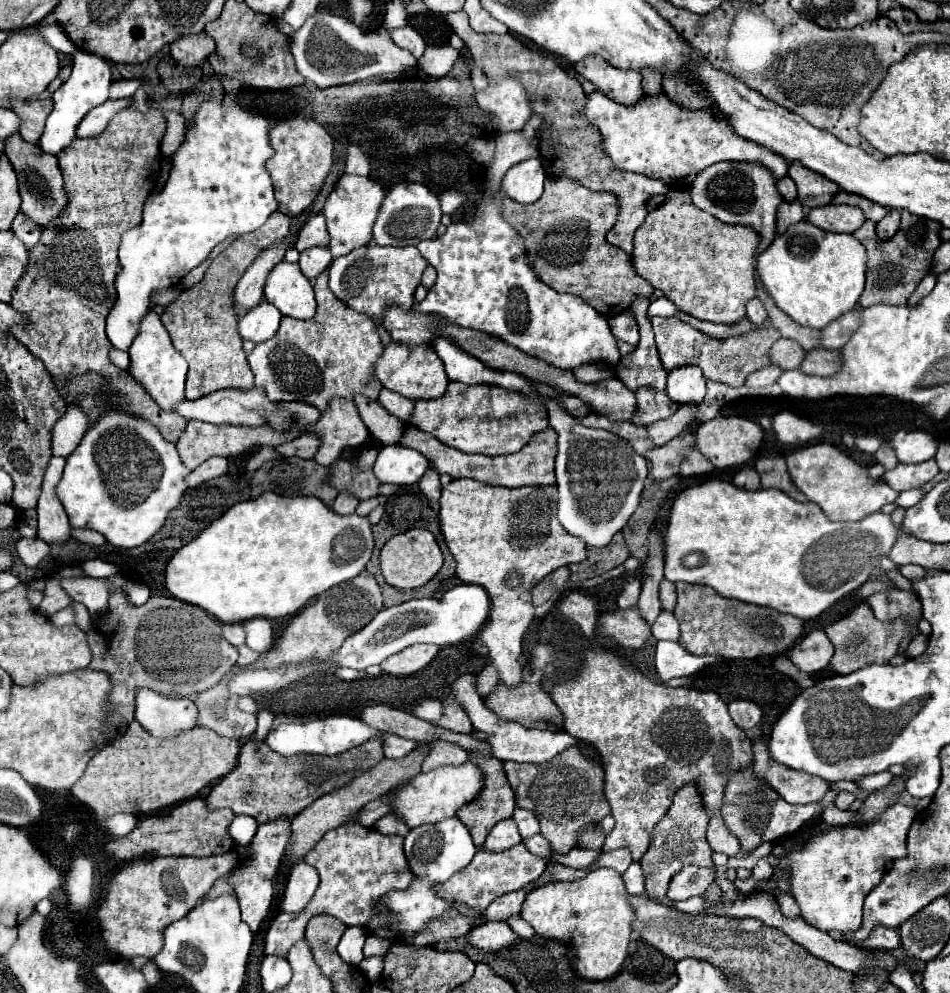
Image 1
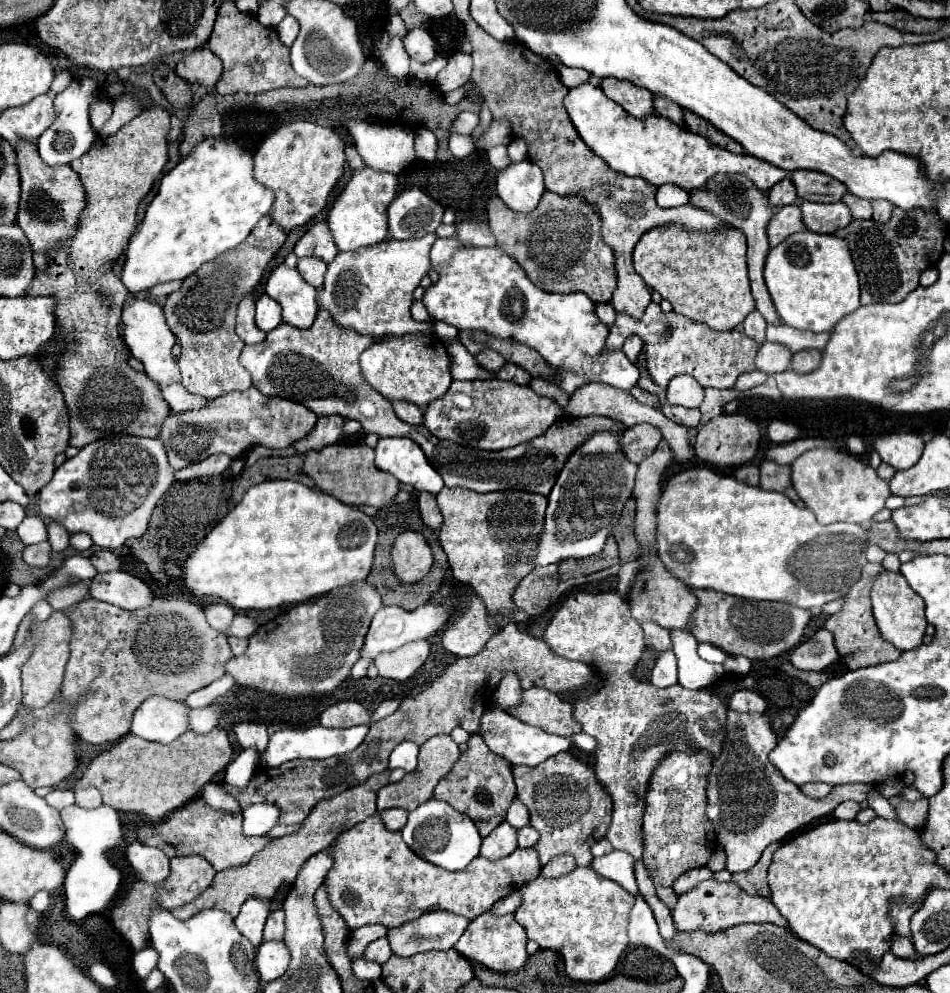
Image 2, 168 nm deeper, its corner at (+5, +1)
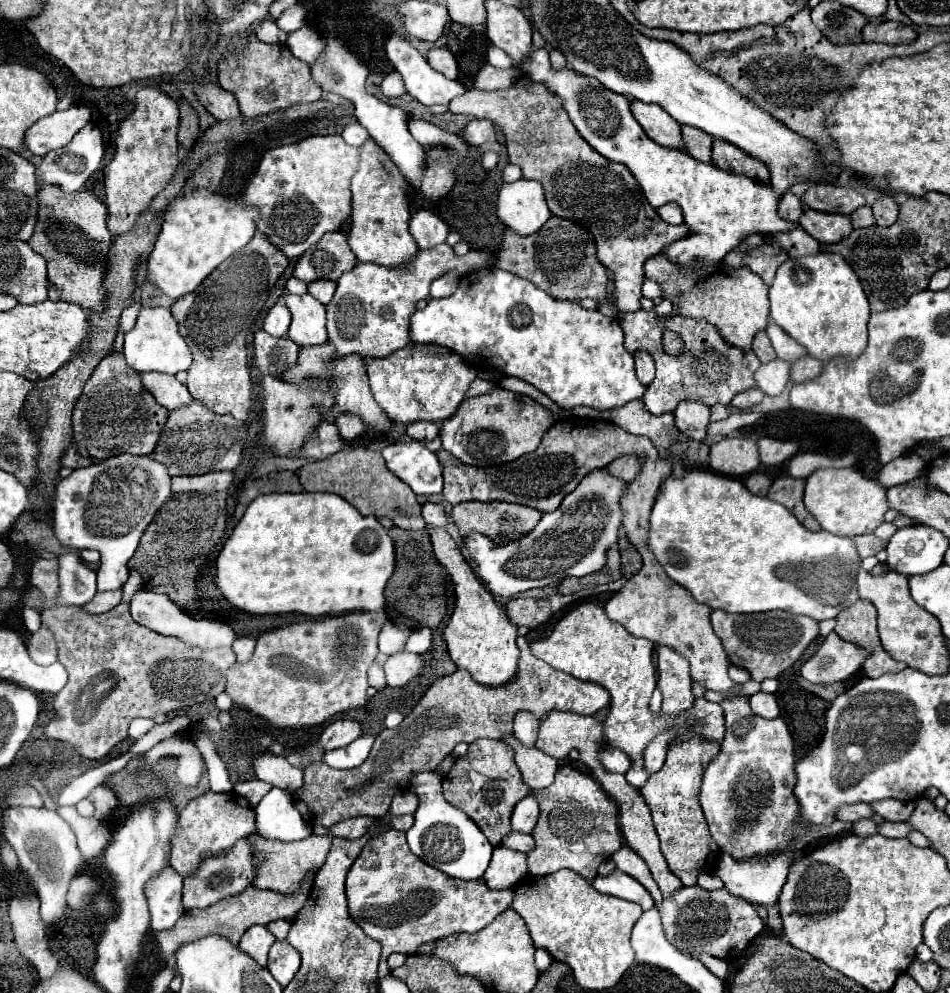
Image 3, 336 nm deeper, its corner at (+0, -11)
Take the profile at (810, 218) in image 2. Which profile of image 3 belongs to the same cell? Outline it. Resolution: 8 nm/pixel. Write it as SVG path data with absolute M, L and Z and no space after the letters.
M806 209L798 219L798 225L820 243L838 243L840 239L848 237L852 231L852 223L848 215L822 213L814 209Z

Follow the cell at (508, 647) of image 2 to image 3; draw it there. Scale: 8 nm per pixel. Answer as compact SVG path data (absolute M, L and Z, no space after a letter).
M518 637L518 647L522 649L520 671L518 671L514 683L508 683L508 687L484 687L484 685L476 683L474 679L470 679L468 671L458 669L456 673L438 679L426 691L426 695L420 699L420 703L410 711L410 715L404 719L404 723L400 727L396 727L392 731L384 729L376 737L368 759L360 767L354 767L350 771L332 769L326 763L312 763L310 767L306 767L304 787L294 795L294 805L302 813L302 817L312 825L324 825L324 827L332 827L332 825L336 825L344 819L352 819L352 817L382 819L390 809L392 797L396 793L404 793L404 791L410 789L410 779L412 779L414 773L436 771L440 761L446 755L450 755L454 745L460 743L460 741L472 743L472 741L482 739L482 737L504 739L504 737L512 735L512 721L514 721L518 711L530 711L538 719L544 719L550 711L572 711L572 713L578 713L578 715L594 715L598 709L608 707L610 693L604 687L590 683L590 681L580 681L580 679L576 679L568 673L560 673L558 669L550 667L548 663L544 663L542 659L532 655L530 645L524 637Z

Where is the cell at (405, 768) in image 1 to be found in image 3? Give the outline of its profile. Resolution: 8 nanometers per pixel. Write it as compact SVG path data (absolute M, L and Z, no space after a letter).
M308 879L308 883L304 883L304 887L302 887L302 893L294 895L294 897L286 897L286 895L280 895L276 891L262 891L258 887L248 887L248 891L234 895L232 899L224 899L224 901L220 901L208 909L188 909L176 921L176 925L172 929L156 933L160 955L170 969L176 969L176 951L190 941L198 941L198 939L208 937L208 935L222 935L232 945L238 945L244 931L252 925L266 925L266 923L276 921L276 919L294 919L298 915L298 911L302 909L302 905L306 903L310 887L312 887L312 879Z

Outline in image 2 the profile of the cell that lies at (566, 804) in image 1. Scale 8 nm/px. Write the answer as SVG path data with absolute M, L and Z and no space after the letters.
M559 753L539 767L513 767L517 799L529 809L531 827L541 835L535 851L545 865L551 857L569 853L579 867L587 867L593 859L591 845L605 837L611 825L613 803L605 787L595 779L591 767L575 759L571 753Z

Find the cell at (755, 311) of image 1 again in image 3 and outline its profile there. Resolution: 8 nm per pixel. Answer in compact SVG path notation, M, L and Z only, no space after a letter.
M762 331L762 333L758 333L758 335L754 337L752 351L758 355L760 363L770 363L772 359L776 359L776 353L772 351L772 345L770 345L770 339L768 339L766 331Z

